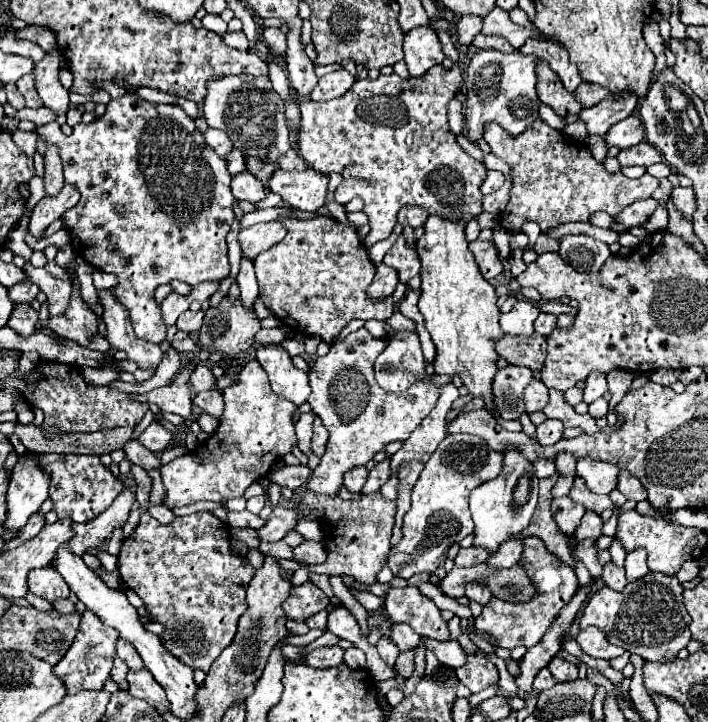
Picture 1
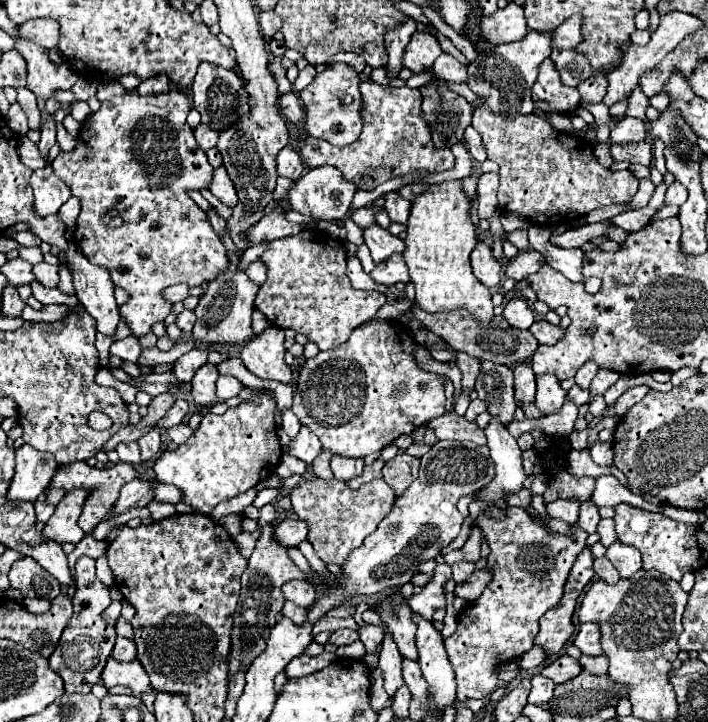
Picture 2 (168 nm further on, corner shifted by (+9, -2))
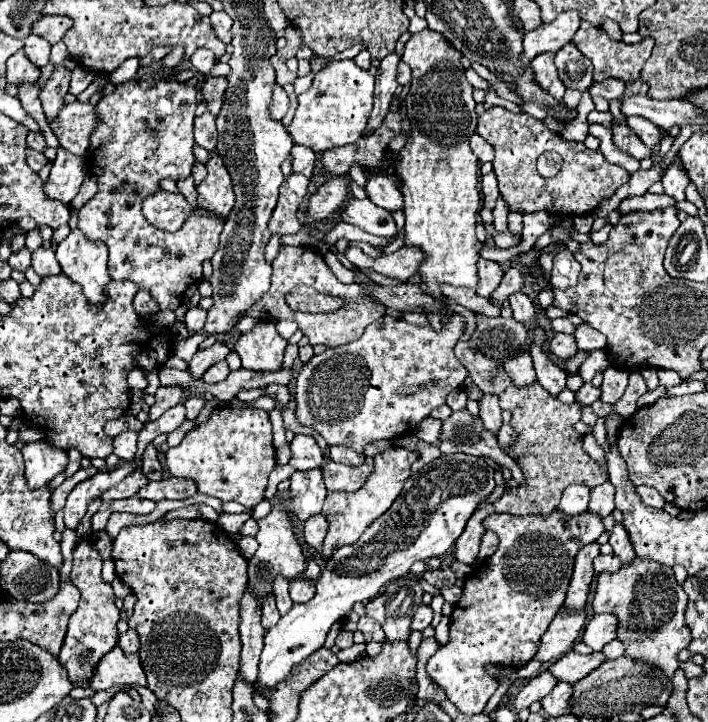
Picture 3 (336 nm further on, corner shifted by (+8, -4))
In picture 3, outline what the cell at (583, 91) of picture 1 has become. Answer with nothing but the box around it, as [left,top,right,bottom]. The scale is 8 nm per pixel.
[590,79,626,101]

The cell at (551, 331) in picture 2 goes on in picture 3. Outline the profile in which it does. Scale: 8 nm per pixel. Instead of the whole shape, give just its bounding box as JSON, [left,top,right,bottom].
[550,333,578,361]

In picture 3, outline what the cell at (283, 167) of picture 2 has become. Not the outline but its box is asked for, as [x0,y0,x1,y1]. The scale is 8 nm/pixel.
[292,145,316,177]

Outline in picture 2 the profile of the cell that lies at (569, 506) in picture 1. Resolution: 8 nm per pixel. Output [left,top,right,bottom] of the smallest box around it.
[547,499,579,523]

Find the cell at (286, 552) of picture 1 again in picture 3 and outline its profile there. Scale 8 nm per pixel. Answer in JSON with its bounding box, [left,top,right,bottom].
[322,447,418,559]

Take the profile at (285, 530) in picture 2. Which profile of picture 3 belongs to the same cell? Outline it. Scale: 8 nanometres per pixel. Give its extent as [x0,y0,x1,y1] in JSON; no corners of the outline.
[304,513,328,553]

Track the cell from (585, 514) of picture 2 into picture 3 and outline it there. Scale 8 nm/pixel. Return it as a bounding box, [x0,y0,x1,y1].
[590,481,614,517]

